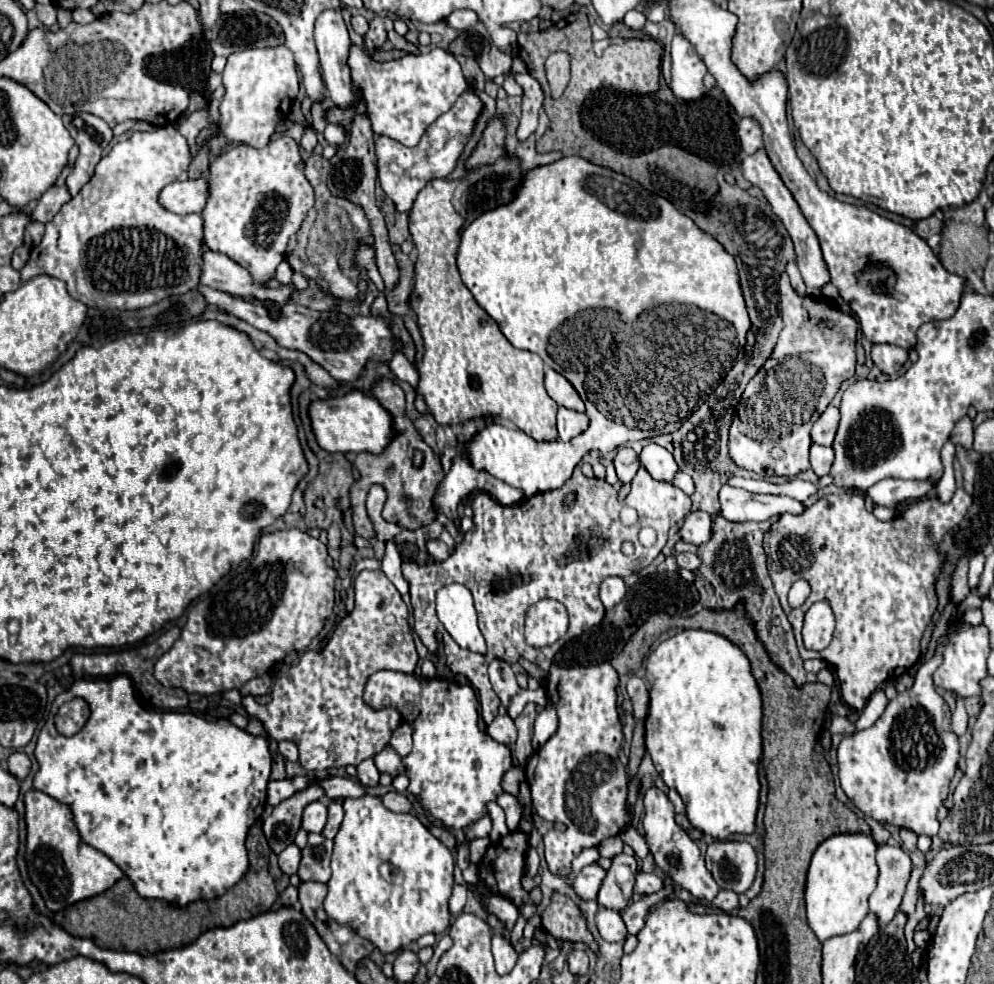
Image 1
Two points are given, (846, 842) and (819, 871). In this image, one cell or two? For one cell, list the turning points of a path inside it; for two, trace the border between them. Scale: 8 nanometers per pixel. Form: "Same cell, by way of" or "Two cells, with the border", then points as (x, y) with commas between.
Same cell, by way of (830, 857)

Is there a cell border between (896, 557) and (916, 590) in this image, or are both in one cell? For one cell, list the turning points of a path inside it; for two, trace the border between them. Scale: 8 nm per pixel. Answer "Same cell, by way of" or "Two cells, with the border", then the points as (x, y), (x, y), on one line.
Same cell, by way of (905, 576)

